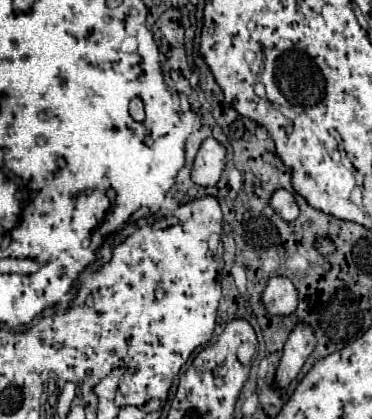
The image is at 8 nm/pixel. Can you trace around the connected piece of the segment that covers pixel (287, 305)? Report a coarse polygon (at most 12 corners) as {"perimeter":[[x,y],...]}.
{"perimeter":[[274,275],[264,289],[268,313],[292,315],[298,291],[288,277]]}

